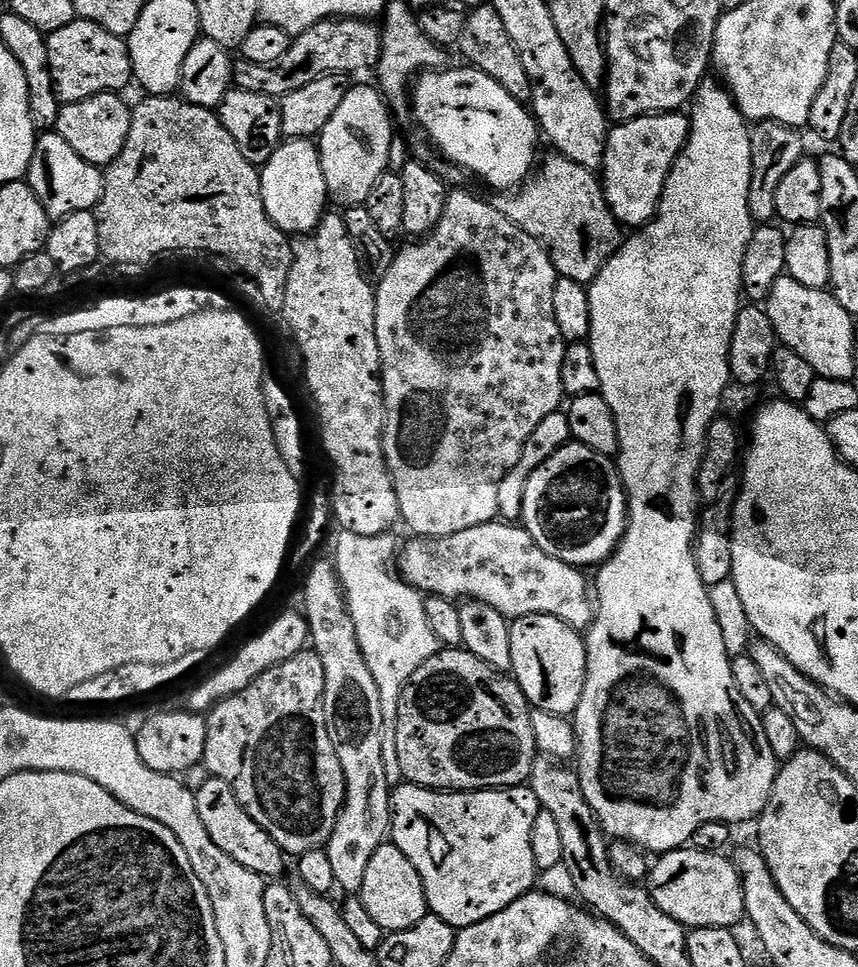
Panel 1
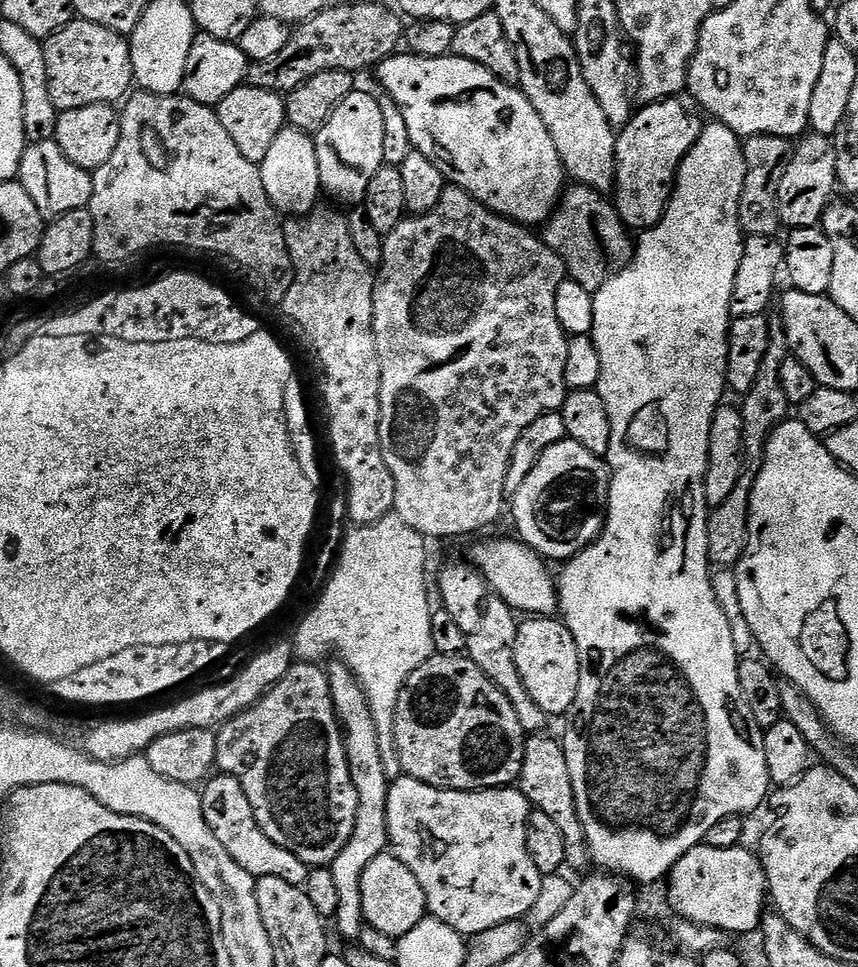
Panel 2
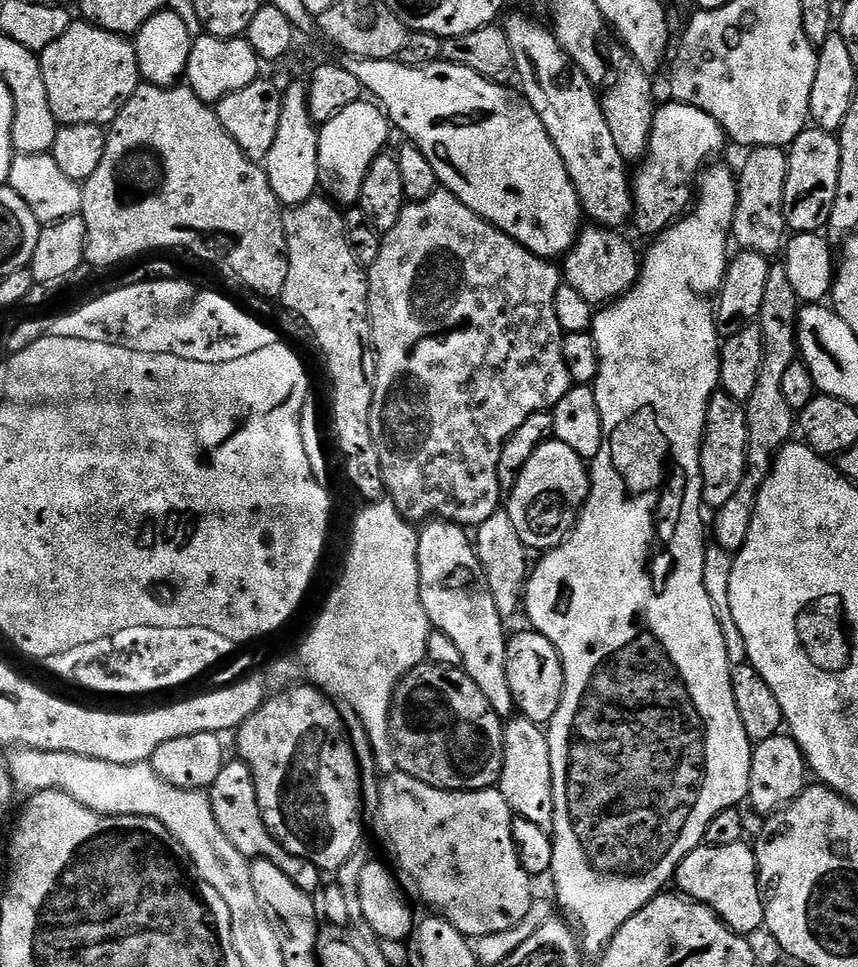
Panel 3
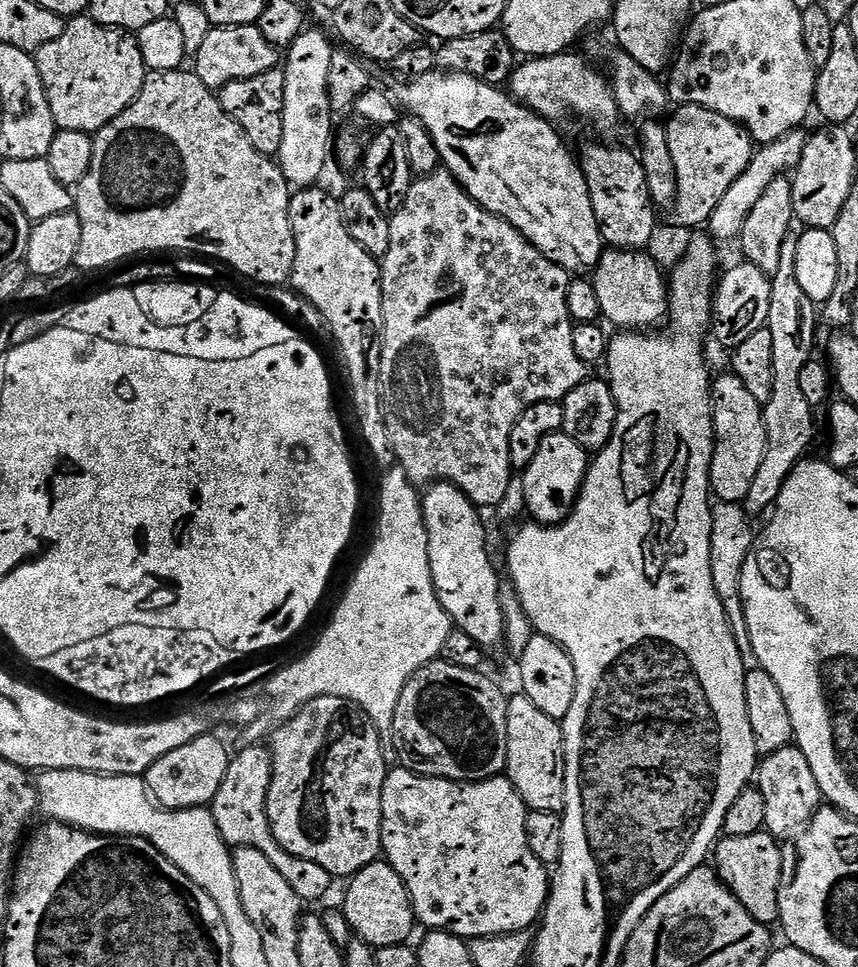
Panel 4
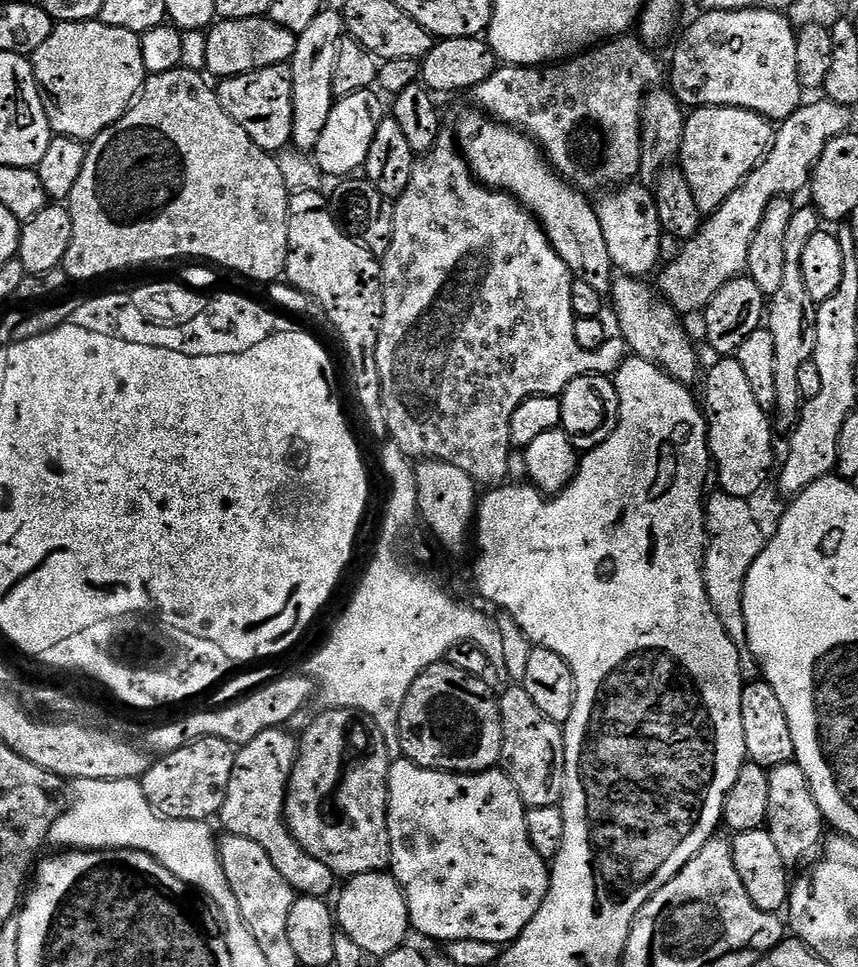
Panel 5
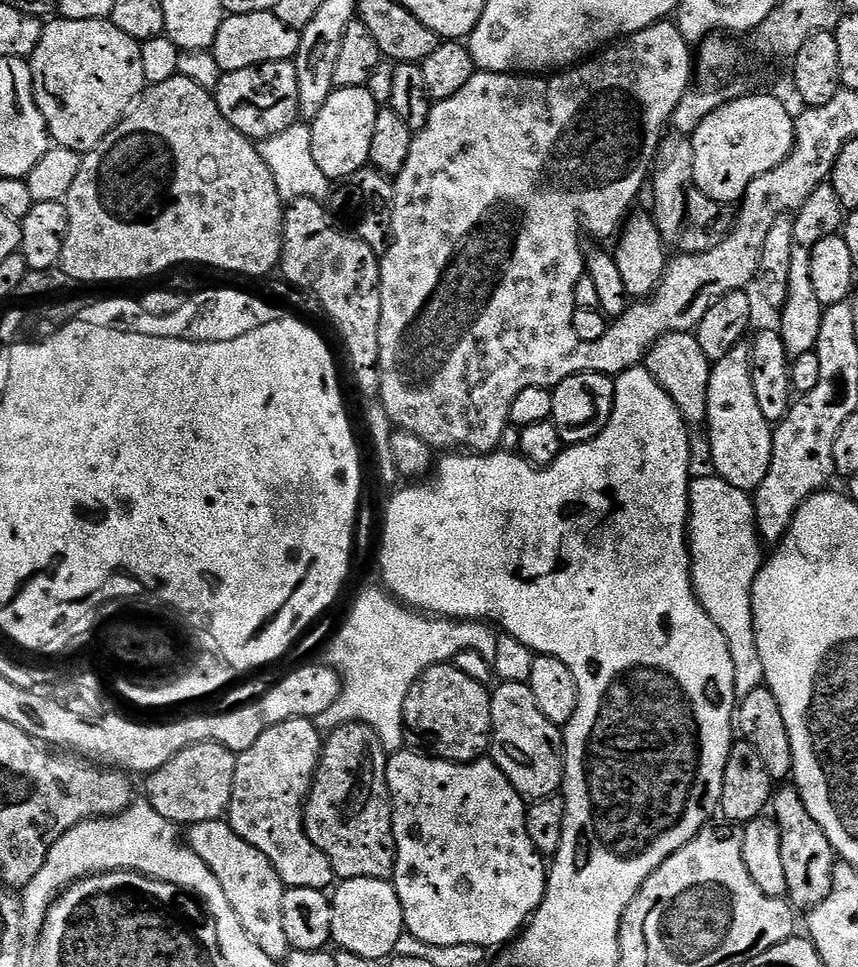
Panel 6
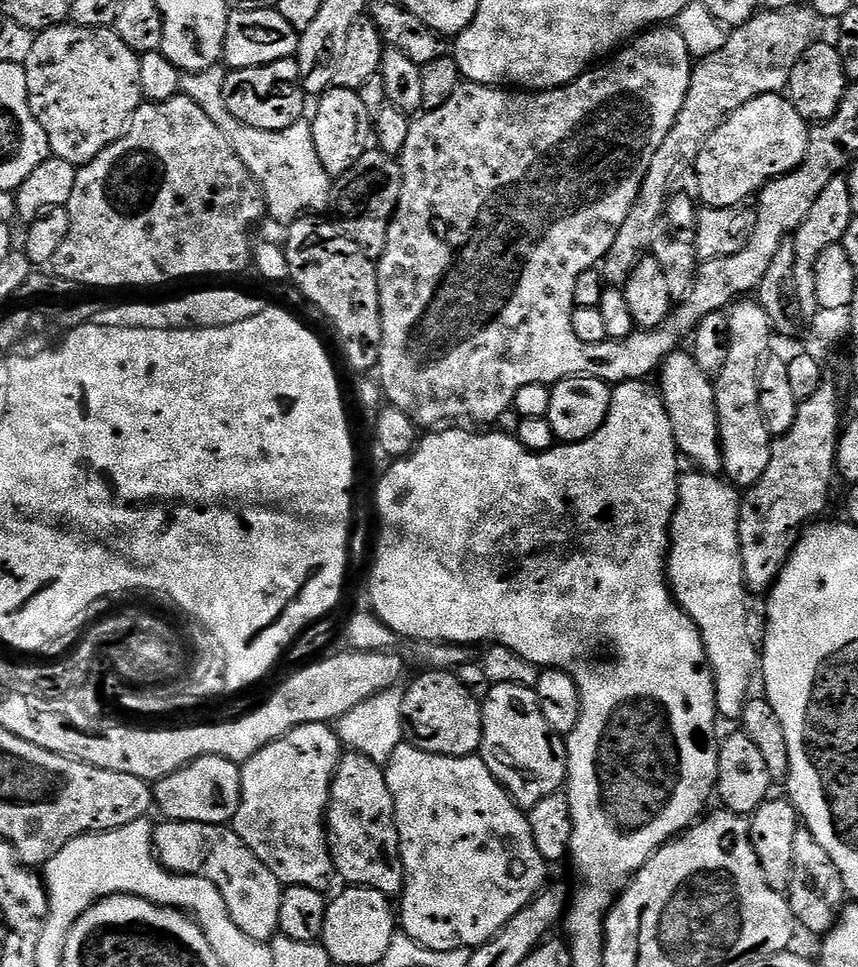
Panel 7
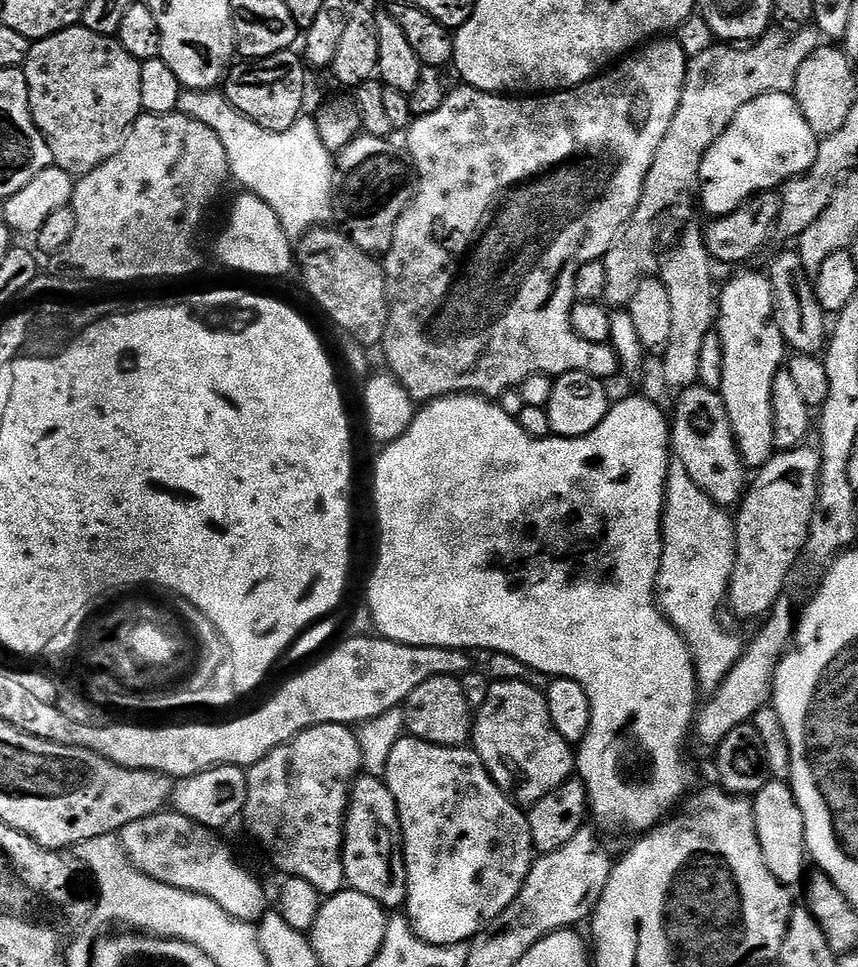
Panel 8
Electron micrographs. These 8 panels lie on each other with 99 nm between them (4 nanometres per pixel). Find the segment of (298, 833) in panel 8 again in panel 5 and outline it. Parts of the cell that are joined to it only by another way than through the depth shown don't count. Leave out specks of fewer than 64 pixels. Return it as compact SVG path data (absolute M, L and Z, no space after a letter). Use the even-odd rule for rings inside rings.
M283 727L262 730L258 738L250 738L250 742L239 745L234 774L230 774L230 787L226 790L226 802L222 802L218 823L224 827L223 831L227 835L258 842L258 846L262 846L262 850L270 854L270 862L278 866L278 874L282 874L282 878L290 882L297 894L328 898L337 887L338 877L332 873L330 866L318 862L318 858L306 854L306 850L298 846L298 842L290 834L288 823L284 821L288 779L292 776L292 768L296 765L298 755L297 737L284 731L288 730Z

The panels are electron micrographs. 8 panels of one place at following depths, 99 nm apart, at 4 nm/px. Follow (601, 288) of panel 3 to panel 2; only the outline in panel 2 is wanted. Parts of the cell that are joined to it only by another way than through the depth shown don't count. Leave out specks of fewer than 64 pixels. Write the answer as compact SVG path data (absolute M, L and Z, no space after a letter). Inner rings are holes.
M572 186L565 191L551 220L542 228L544 243L560 255L565 273L574 282L586 286L586 290L590 290L594 294L611 276L616 276L623 268L628 267L634 251L633 237L630 238L628 235L630 235L630 229L617 212L615 203L605 193L583 186Z

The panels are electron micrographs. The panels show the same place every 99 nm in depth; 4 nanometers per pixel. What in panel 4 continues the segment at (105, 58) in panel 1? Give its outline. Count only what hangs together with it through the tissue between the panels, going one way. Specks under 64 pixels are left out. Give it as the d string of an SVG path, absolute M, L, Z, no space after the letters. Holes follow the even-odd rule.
M88 14L69 19L62 35L54 38L54 42L46 42L46 46L35 52L34 59L46 90L46 102L50 102L50 114L54 114L57 129L62 132L78 130L95 134L103 130L135 102L149 73L142 58L140 41L133 33L125 28L102 26Z

